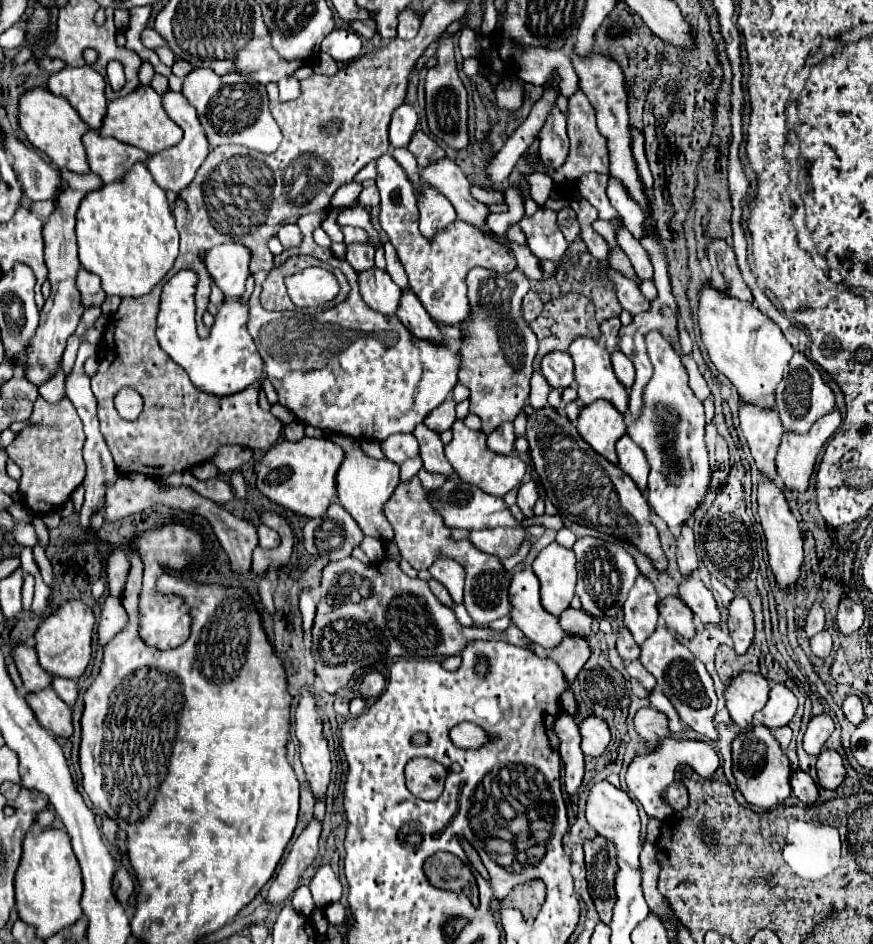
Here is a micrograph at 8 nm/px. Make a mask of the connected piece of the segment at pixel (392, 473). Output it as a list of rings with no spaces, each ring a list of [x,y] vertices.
[[[331,435],[329,439],[333,443],[337,443],[339,447],[343,447],[343,451],[345,451],[345,459],[337,471],[337,499],[339,499],[339,503],[349,511],[349,515],[357,521],[357,525],[361,527],[361,531],[365,535],[377,537],[377,539],[391,539],[393,529],[385,517],[385,503],[391,499],[393,491],[399,485],[399,465],[391,463],[389,459],[375,461],[375,459],[367,457],[361,451],[357,439],[343,437],[343,435]]]

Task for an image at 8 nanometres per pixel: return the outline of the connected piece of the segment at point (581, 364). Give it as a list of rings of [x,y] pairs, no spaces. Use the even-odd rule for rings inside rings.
[[[579,337],[569,345],[569,355],[573,357],[575,363],[575,381],[577,381],[577,391],[579,391],[579,399],[589,405],[597,399],[607,399],[609,403],[613,403],[613,407],[621,413],[627,411],[627,391],[625,387],[617,381],[613,367],[611,367],[611,357],[609,351],[605,347],[601,347],[599,343],[595,343],[595,339],[589,337]]]

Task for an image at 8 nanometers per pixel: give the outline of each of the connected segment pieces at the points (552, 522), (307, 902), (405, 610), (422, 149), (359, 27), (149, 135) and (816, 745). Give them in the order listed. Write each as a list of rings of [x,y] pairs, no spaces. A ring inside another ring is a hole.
[[[551,515],[533,517],[533,519],[531,519],[531,523],[539,523],[539,525],[547,527],[547,529],[555,529],[555,531],[559,531],[559,529],[563,527],[563,521],[561,521],[561,517],[559,517],[559,515],[555,515],[555,517],[551,517]]]
[[[301,885],[301,887],[295,891],[291,903],[293,903],[295,911],[297,911],[297,913],[303,913],[303,915],[309,915],[311,909],[315,907],[315,905],[313,905],[313,899],[311,899],[311,893],[309,893],[309,887],[305,887],[305,885]]]
[[[347,557],[341,561],[331,561],[323,569],[321,577],[321,603],[317,605],[315,613],[315,625],[313,625],[313,645],[311,655],[315,659],[315,675],[321,679],[323,689],[327,693],[337,693],[339,689],[347,687],[347,681],[351,675],[361,669],[369,667],[377,661],[383,661],[387,657],[405,657],[405,659],[437,659],[437,657],[449,657],[457,655],[461,647],[465,647],[467,641],[473,639],[495,639],[495,641],[509,641],[521,647],[529,647],[531,643],[525,643],[525,635],[515,627],[509,625],[507,631],[493,631],[485,627],[463,627],[457,623],[453,609],[445,607],[429,589],[427,581],[407,576],[397,565],[397,561],[381,559],[377,563],[361,563],[355,557]],[[367,597],[383,597],[385,601],[367,601]]]
[[[415,131],[413,133],[407,149],[415,155],[419,165],[425,165],[425,163],[435,161],[439,157],[445,157],[445,151],[435,141],[431,141],[423,131]]]
[[[354,21],[351,23],[351,27],[357,34],[363,35],[363,37],[370,42],[375,35],[375,29],[373,23],[361,23],[360,21]]]
[[[139,85],[135,91],[131,91],[125,97],[117,97],[107,105],[107,113],[103,117],[103,125],[99,129],[103,137],[115,137],[121,143],[133,145],[143,149],[149,155],[161,153],[173,145],[177,145],[183,139],[183,131],[179,125],[173,123],[173,119],[163,111],[159,93],[153,87]]]
[[[827,713],[811,717],[811,721],[807,725],[807,731],[805,731],[805,737],[803,737],[803,749],[809,755],[819,755],[821,747],[825,745],[827,737],[831,733],[833,733],[833,721]]]

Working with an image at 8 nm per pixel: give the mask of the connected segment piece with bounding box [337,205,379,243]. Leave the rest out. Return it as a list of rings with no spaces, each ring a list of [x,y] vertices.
[[[351,205],[351,207],[341,207],[339,213],[337,213],[337,225],[353,225],[353,227],[361,227],[369,233],[371,241],[379,243],[379,235],[377,231],[373,229],[371,225],[371,219],[369,219],[369,213],[361,207],[361,205]]]

